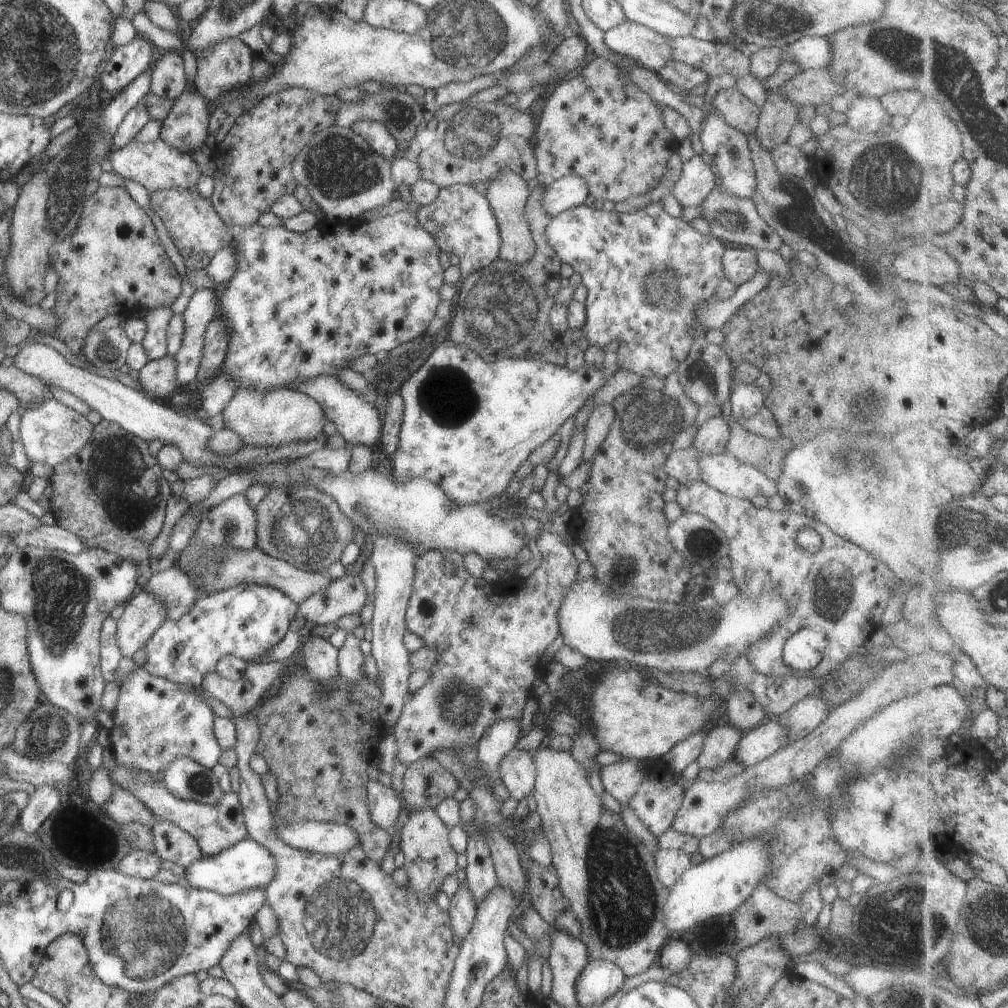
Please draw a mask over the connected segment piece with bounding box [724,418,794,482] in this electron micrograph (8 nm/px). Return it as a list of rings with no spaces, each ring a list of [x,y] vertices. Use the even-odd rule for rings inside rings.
[[[729,418],[729,438],[724,451],[731,454],[741,463],[753,466],[757,471],[777,481],[780,474],[782,459],[794,446],[789,438],[765,439],[743,430],[732,418]]]

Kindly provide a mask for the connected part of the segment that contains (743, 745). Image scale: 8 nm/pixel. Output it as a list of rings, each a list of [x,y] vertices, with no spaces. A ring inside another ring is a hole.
[[[765,722],[742,734],[734,759],[745,768],[762,762],[788,744],[788,728],[781,722]]]

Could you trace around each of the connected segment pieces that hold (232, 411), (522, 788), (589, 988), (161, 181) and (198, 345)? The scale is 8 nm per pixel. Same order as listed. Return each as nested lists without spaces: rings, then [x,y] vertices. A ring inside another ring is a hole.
[[[282,387],[270,389],[270,392],[259,393],[252,389],[237,389],[225,409],[220,413],[224,428],[233,432],[239,439],[240,444],[249,447],[269,447],[273,450],[282,445],[293,443],[305,443],[314,440],[321,432],[327,419],[320,408],[320,405],[308,395],[300,391]]]
[[[513,748],[499,764],[496,776],[505,785],[508,796],[519,804],[532,793],[535,774],[532,756]]]
[[[600,959],[589,960],[576,979],[578,1006],[601,1004],[617,991],[625,978],[615,964]]]
[[[160,139],[145,144],[132,141],[123,147],[112,148],[106,158],[111,165],[111,169],[119,177],[135,181],[148,194],[160,189],[195,187],[198,179],[199,170],[190,156],[180,154],[175,148],[170,148]]]
[[[199,288],[193,292],[189,303],[180,314],[183,335],[180,348],[172,357],[175,362],[176,388],[196,381],[206,325],[217,316],[217,290]]]

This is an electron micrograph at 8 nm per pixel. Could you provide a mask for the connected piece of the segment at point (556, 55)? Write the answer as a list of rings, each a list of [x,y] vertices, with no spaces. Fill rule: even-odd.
[[[566,35],[565,39],[552,50],[548,62],[563,72],[570,72],[585,65],[586,42],[577,36]]]

